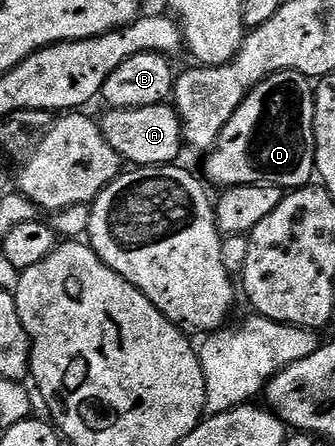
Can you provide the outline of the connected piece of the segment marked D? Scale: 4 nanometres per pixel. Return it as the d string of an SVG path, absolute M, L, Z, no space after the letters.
M279 71L258 83L229 117L205 159L207 175L219 189L254 183L273 183L284 189L308 186L317 175L312 80L299 71Z

